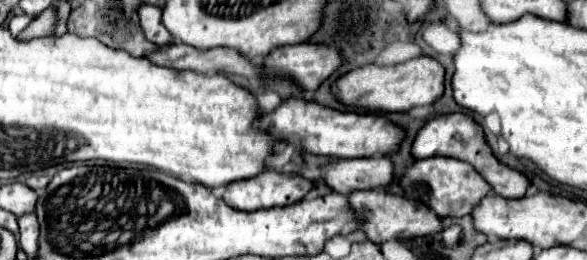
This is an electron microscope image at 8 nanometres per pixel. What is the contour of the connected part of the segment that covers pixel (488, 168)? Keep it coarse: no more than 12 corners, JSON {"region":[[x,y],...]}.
{"region":[[440,114],[416,134],[412,156],[470,162],[502,198],[526,176],[500,164],[468,114]]}

